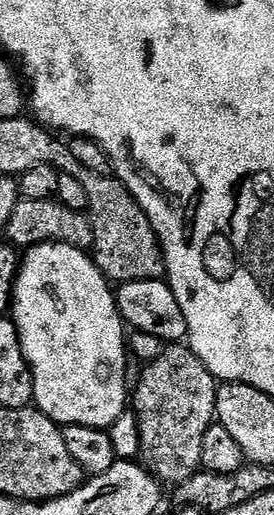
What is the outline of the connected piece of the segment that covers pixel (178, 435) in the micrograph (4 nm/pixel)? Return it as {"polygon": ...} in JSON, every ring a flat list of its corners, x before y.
{"polygon":[[186,345,167,346,158,357,143,366,142,380,139,383,139,387,132,391,132,410,138,422,138,428,140,429,140,459,146,470,163,484,169,485,169,483,174,483,173,485,181,485,184,480,192,477,200,470,202,466,200,445,204,445,204,433,208,433,210,424,215,422,216,419,214,410,216,409,218,389,219,384,216,382,213,373,204,365,204,361,200,361,200,357,196,357,196,353]]}

